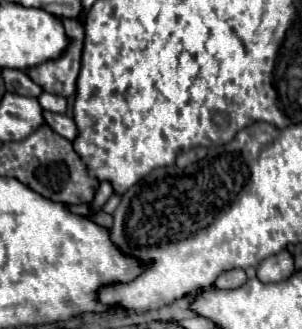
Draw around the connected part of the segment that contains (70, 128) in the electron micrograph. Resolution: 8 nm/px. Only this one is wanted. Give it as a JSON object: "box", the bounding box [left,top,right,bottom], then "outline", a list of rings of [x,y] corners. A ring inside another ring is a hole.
{"box":[43,111,77,141],"outline":[[[43,111],[43,121],[45,121],[45,125],[53,127],[53,131],[57,131],[59,135],[63,135],[63,137],[69,139],[69,141],[73,141],[75,135],[77,135],[77,127],[75,127],[73,119],[67,117],[67,115],[51,113],[51,111]]]}

